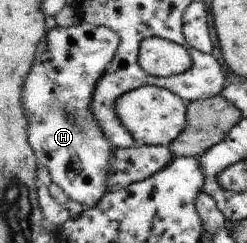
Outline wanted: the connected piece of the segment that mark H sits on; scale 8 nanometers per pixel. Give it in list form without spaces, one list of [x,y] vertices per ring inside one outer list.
[[[79,22],[71,27],[52,29],[41,43],[37,62],[30,72],[25,87],[25,107],[30,117],[30,140],[39,158],[39,167],[48,168],[51,180],[62,186],[69,196],[84,208],[94,208],[102,202],[108,190],[110,168],[117,146],[106,136],[96,114],[93,113],[94,96],[98,85],[113,64],[123,43],[122,36],[113,27]]]

